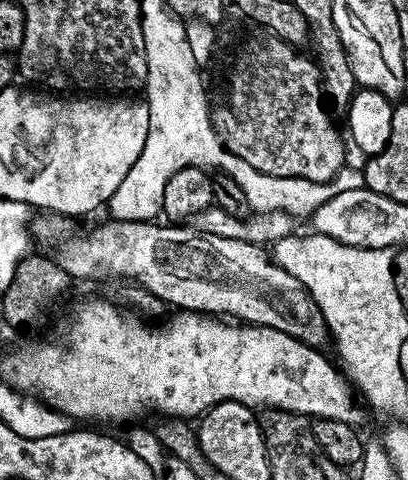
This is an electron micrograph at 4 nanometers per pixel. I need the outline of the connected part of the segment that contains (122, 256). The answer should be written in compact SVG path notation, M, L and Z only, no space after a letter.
M38 215L32 221L32 233L35 238L38 237L46 245L58 244L58 254L56 260L64 271L67 272L71 279L78 279L78 277L118 277L114 279L125 279L127 282L133 283L146 290L151 298L159 297L162 301L167 301L170 305L178 305L179 310L182 311L197 311L207 315L225 315L230 319L237 319L242 323L249 323L252 325L263 325L264 327L272 327L276 331L284 331L284 335L292 335L297 341L303 341L306 345L313 345L315 347L322 347L325 341L328 341L328 330L324 315L321 314L321 309L311 299L308 291L299 283L292 275L284 271L284 269L277 265L273 256L263 246L253 245L252 243L244 243L238 239L224 239L220 235L208 235L207 233L199 233L193 227L179 227L174 223L165 223L166 225L158 225L154 221L129 221L119 219L107 219L103 225L98 225L95 229L88 233L73 233L70 230L71 222L61 215Z

